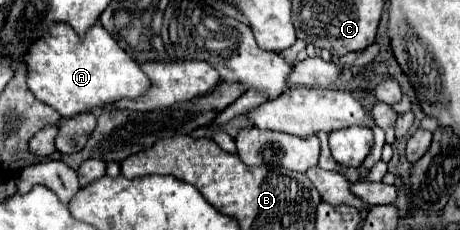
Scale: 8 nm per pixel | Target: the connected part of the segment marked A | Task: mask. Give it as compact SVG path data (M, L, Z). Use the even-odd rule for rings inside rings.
M50 23L44 37L34 41L26 51L24 63L28 67L30 91L62 117L96 111L124 97L134 99L150 87L150 81L140 65L124 53L124 49L120 49L100 23L92 25L84 37L80 37L70 25Z

